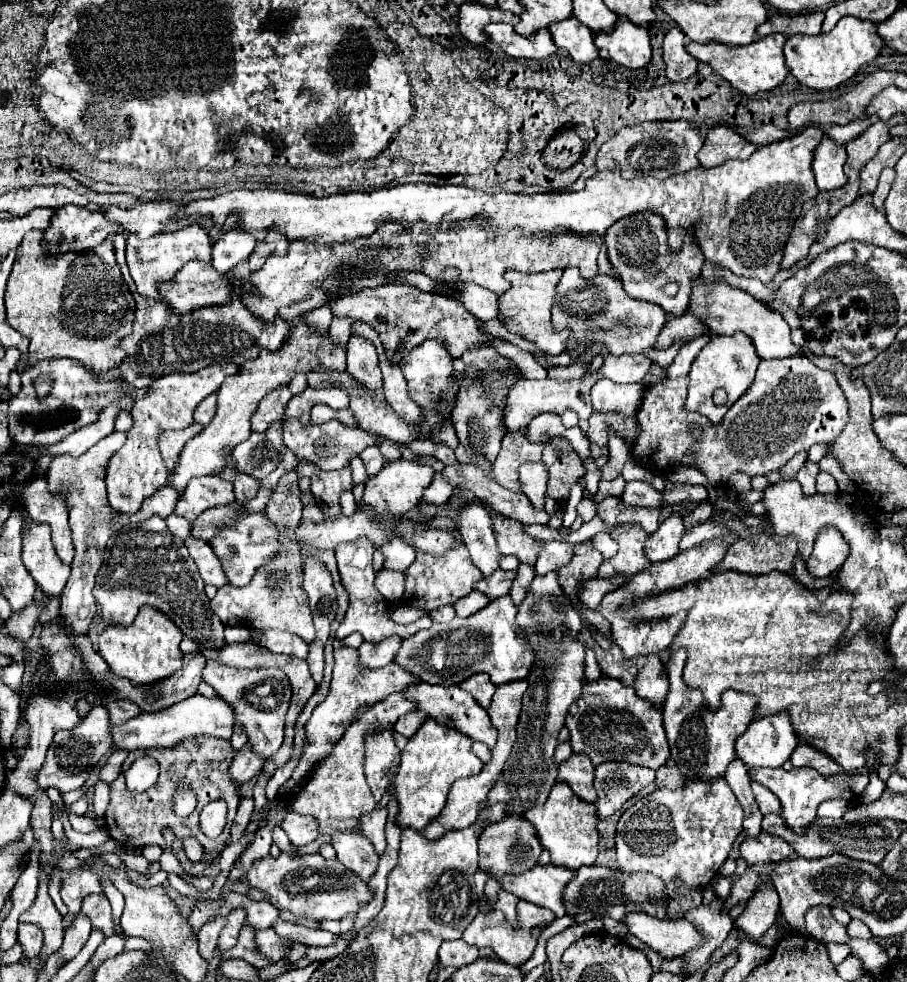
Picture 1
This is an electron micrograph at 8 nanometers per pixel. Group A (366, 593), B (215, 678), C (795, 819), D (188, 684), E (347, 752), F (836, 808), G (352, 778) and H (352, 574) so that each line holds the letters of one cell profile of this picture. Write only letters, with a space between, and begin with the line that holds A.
A H
B
C
D
E G
F

